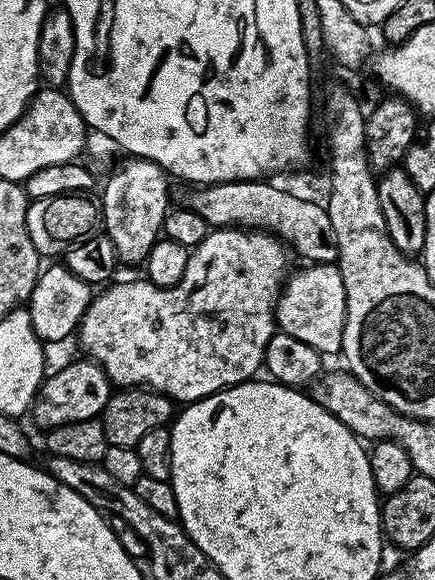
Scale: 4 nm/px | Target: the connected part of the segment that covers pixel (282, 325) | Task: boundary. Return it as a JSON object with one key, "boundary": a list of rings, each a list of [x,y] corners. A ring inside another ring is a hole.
{"boundary":[[[332,263],[306,265],[303,271],[293,275],[294,272],[285,280],[274,309],[277,330],[304,341],[304,345],[312,345],[323,357],[337,356],[342,350],[346,320],[344,277],[340,277],[337,266]]]}

